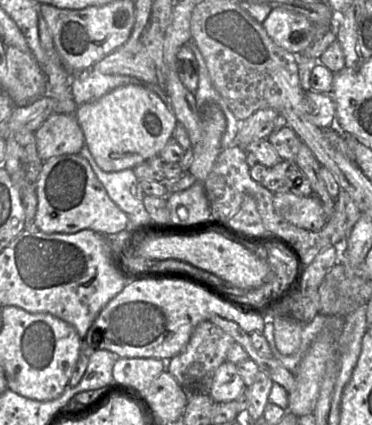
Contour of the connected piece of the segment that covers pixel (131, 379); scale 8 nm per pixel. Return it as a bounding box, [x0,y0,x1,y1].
[113,358,164,392]

